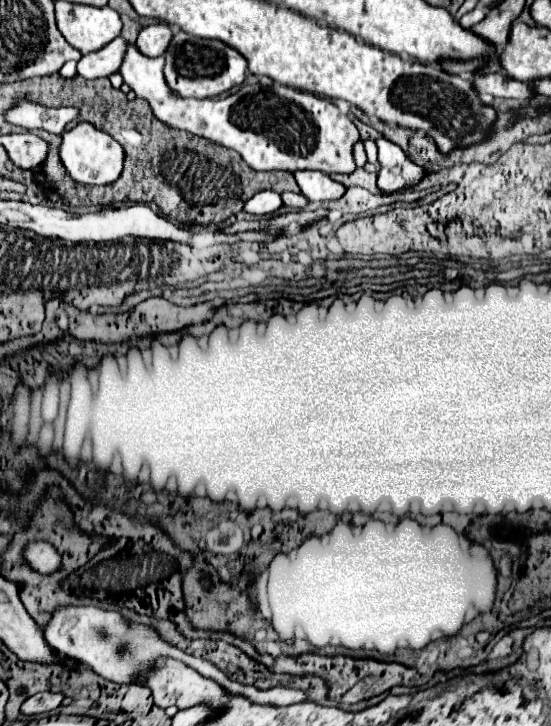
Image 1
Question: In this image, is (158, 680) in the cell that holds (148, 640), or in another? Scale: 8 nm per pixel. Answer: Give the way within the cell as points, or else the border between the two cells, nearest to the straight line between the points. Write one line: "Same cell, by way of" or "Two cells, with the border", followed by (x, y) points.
Two cells, with the border (144, 673), (150, 673), (155, 669), (154, 662), (159, 657), (171, 657), (171, 659), (179, 660), (197, 672)

